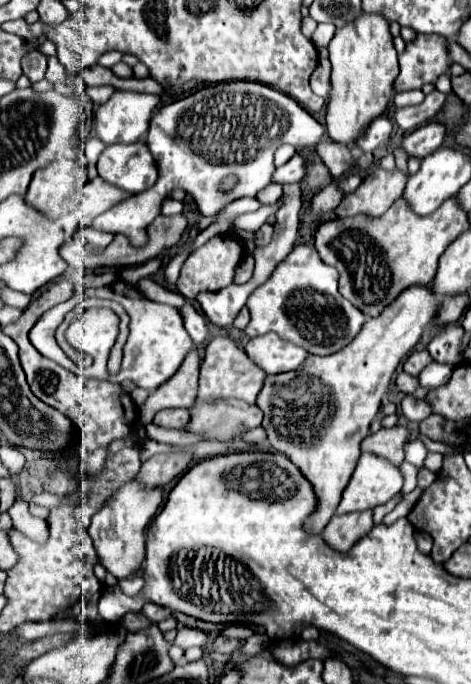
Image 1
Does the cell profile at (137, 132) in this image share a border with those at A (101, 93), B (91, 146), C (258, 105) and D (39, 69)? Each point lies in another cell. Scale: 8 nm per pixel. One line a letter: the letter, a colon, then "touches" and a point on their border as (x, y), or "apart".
A: touches (107, 100)
B: touches (99, 138)
C: touches (150, 119)
D: apart

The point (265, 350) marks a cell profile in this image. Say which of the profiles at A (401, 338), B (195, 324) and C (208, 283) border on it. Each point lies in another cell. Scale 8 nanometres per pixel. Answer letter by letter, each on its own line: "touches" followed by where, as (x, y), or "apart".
A: touches (291, 370)
B: apart
C: apart

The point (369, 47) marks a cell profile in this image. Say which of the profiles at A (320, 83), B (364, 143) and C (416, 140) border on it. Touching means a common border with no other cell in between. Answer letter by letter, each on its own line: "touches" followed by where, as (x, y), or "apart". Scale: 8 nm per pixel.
A: touches (329, 78)
B: touches (367, 128)
C: apart

